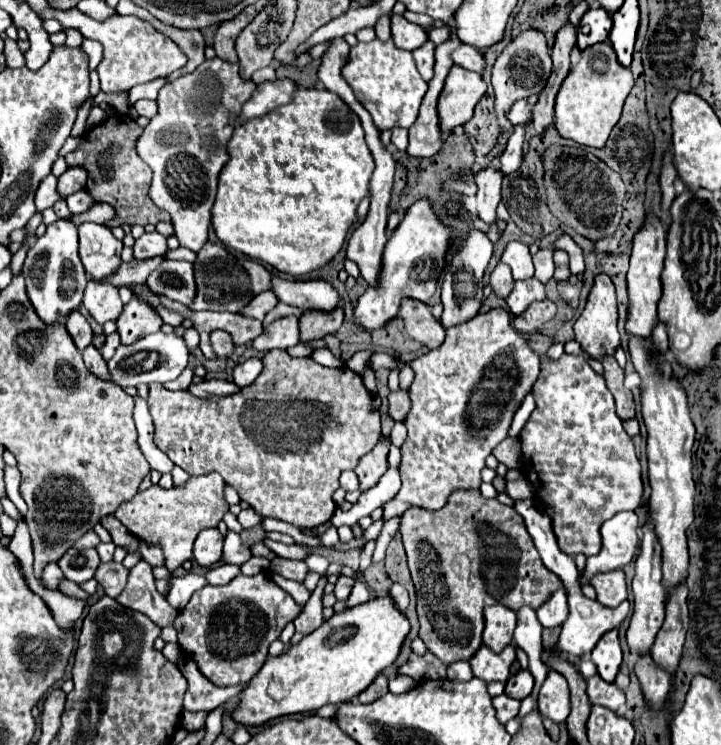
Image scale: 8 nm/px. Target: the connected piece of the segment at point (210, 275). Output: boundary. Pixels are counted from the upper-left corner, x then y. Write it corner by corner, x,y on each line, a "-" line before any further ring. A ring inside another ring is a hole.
206,243
206,247
202,247
202,251
198,251
194,271
196,271
196,279
198,279
198,299
194,299
194,307
190,307
190,309
224,311
224,301
230,301
228,311
240,313
254,299
254,295
270,289
270,271
264,265
260,265
244,255
240,255
240,259
238,259
238,255
228,251
224,245

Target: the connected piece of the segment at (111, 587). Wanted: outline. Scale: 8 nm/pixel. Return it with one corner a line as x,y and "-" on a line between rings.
104,563
98,567
94,579
104,587
108,597
118,597
126,587
126,567
120,563

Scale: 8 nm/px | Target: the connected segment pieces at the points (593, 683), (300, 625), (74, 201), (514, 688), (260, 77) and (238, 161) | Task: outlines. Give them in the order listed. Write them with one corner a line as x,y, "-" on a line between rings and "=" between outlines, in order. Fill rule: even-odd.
594,675
586,681
586,685
588,685
588,697
592,703
612,711
620,711
624,707
624,701
626,701
624,693
614,683
606,683
602,677
=
320,577
301,613
293,621
296,631
308,635
325,621
323,616
322,591
326,585
326,577
=
82,189
82,191
78,191
78,193
74,193
74,195
70,195
68,199
66,199
66,203
68,203
68,209
70,209
71,215
80,215
80,213
84,213
88,211
94,203
92,203
94,199
90,197
90,193
86,191
86,189
=
518,671
516,675
512,675
508,681
506,681
506,695
512,697
512,699
524,699
530,695
534,687
534,679
528,671
=
270,65
270,67
260,69
260,71
256,71
256,73
252,75
252,79
254,79
254,83
262,83
262,81
274,81
274,79
276,79
276,67
274,67
274,65
=
298,89
290,103
280,105
278,109
274,109
262,117
254,117
254,119
238,125
234,129
232,139
228,141
228,155
230,155
230,159
220,173
216,203
212,207
212,223
214,223
214,231
216,231
218,239
226,247
236,249
236,251
240,251
252,259
258,259
262,263
268,263
274,269
288,273
292,277
302,277
302,275
320,271
324,265
328,265
334,259
334,255
342,249
346,233
352,227
352,223
356,221
356,207
366,197
366,193
368,193
366,185
368,185
372,171
374,171
374,159
370,159
370,151
364,143
364,131
362,131
358,115
354,115
354,111
338,95
334,95
326,89

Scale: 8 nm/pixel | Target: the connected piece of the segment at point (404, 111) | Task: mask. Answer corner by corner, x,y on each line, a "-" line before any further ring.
374,39
372,43
358,43
350,49
350,61
342,75
354,89
360,103
370,111
376,127
392,129
392,127
410,127
418,117
418,107
426,95
426,81
416,69
414,57
410,51
398,49
392,41
382,43

